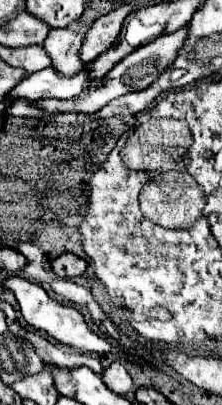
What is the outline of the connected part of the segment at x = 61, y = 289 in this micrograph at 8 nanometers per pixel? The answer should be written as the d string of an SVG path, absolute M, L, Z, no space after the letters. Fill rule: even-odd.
M56 279L56 281L52 281L52 291L54 291L56 295L64 297L66 301L72 301L72 303L76 303L76 305L86 307L88 311L90 311L90 305L96 305L96 301L92 299L90 291L88 291L86 287L80 287L80 285L72 283L72 281Z

